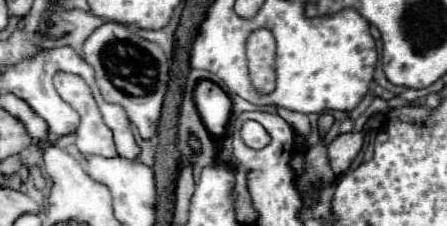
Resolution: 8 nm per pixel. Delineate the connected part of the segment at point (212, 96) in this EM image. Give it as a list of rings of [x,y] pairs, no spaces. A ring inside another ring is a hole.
[[[199,81],[193,91],[195,107],[207,127],[207,131],[215,137],[221,137],[225,133],[225,125],[231,113],[231,99],[229,95],[213,83],[213,81]]]

